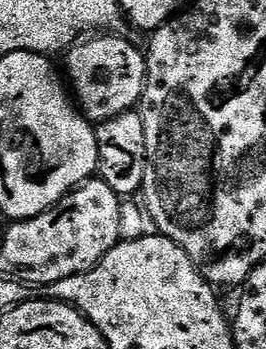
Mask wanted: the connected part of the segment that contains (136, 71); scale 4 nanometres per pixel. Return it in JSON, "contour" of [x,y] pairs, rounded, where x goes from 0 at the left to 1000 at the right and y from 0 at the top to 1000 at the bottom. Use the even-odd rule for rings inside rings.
{"contour":[[[342,97],[323,109],[248,140],[252,160],[252,218],[263,261],[289,289],[293,307],[316,332],[346,350],[406,344],[459,321],[489,321],[519,301],[538,278],[538,249],[553,232],[553,166],[534,135],[489,126],[462,103],[447,97]]]}

